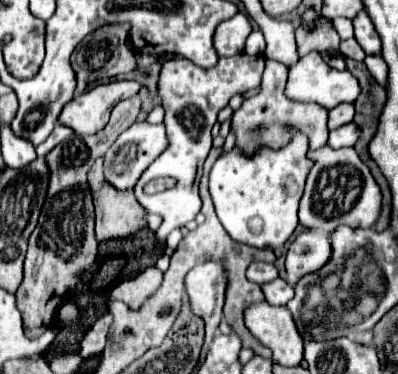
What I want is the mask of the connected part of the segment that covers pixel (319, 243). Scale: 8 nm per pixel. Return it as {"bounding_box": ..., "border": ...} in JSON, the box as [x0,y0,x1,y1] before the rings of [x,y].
{"bounding_box":[286,231,330,285],"border":[[[302,231],[288,247],[286,253],[286,273],[288,273],[288,283],[294,285],[302,275],[318,271],[326,261],[330,259],[330,237],[326,231]]]}

